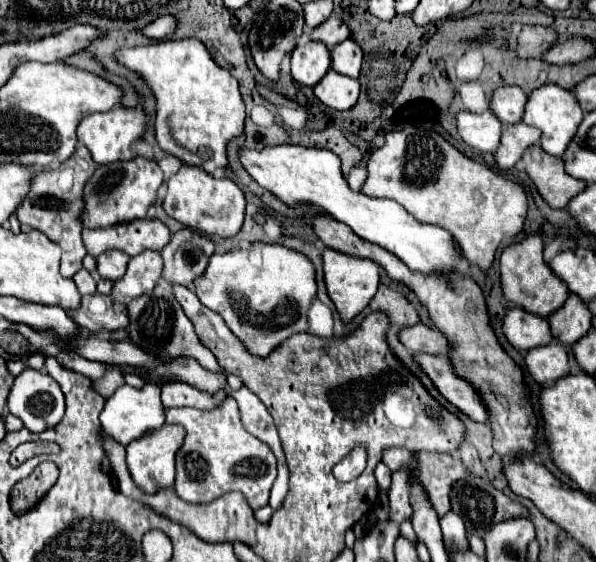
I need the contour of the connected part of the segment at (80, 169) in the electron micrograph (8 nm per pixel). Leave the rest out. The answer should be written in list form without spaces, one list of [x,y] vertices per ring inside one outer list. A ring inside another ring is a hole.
[[[77,144],[73,156],[67,162],[63,162],[59,168],[55,170],[45,168],[43,172],[31,178],[31,190],[27,192],[27,196],[17,208],[17,218],[21,224],[27,224],[47,234],[49,240],[61,246],[63,250],[61,272],[67,278],[75,276],[83,268],[81,260],[87,254],[81,240],[83,228],[79,228],[79,208],[83,208],[83,200],[79,200],[79,192],[83,192],[83,184],[87,182],[87,176],[91,176],[91,172],[95,172],[95,162],[91,160],[91,154],[87,152],[87,148],[83,148],[83,144]]]

